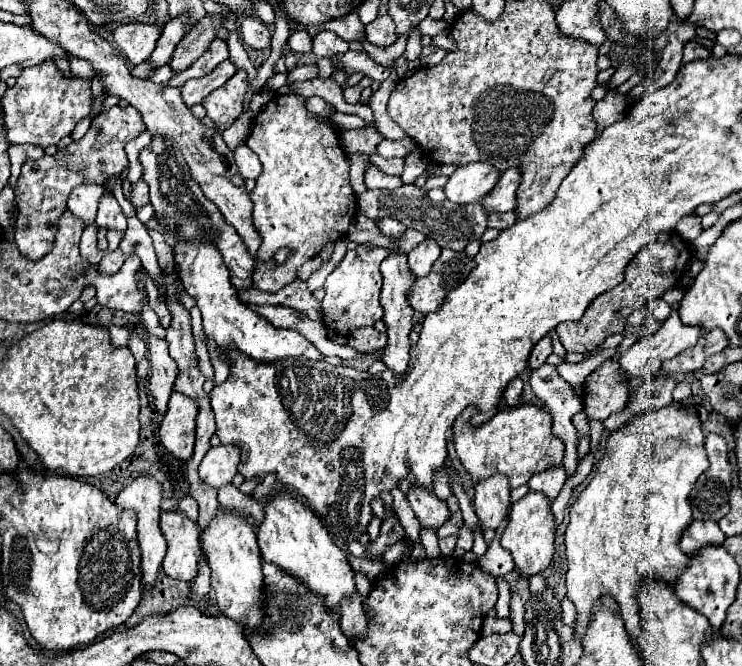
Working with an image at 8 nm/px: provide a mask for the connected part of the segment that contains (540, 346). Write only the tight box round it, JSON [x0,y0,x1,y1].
[529,335,553,369]

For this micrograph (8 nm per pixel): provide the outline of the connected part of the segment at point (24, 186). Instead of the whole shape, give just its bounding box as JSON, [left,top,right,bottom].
[15,105,145,261]

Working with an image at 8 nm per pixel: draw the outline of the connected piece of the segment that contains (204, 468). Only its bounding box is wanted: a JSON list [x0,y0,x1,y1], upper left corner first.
[199,445,239,489]

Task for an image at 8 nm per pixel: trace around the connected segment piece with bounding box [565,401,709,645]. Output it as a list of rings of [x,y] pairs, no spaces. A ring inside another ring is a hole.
[[[673,401],[669,407],[651,411],[643,417],[635,417],[633,423],[615,431],[607,439],[607,453],[597,465],[597,473],[579,495],[575,505],[569,511],[569,525],[565,533],[567,547],[567,597],[577,609],[577,619],[573,623],[575,637],[581,641],[585,629],[591,621],[591,607],[605,595],[611,595],[625,621],[625,629],[631,637],[631,643],[641,641],[641,605],[637,593],[647,577],[657,575],[663,583],[675,585],[679,575],[687,569],[691,557],[683,553],[679,541],[683,529],[691,525],[693,511],[689,505],[689,493],[693,483],[709,467],[705,455],[705,435],[701,431],[701,421],[693,413],[681,413],[679,403]]]

